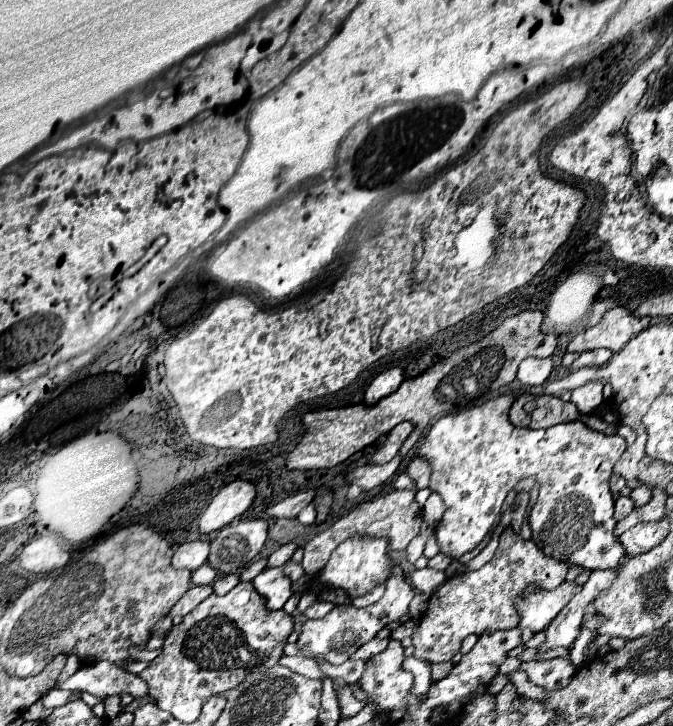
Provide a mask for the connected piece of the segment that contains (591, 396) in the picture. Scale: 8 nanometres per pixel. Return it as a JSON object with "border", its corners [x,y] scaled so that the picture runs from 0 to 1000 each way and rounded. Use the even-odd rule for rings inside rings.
{"border":[[[872,526],[851,537],[848,554],[860,562],[860,567],[875,570],[896,554],[896,529],[893,526]]]}

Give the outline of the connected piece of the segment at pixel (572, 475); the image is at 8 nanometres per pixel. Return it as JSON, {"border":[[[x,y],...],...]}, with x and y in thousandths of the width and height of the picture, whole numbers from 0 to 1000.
{"border":[[[741,545],[715,559],[652,576],[623,620],[623,628],[634,631],[643,645],[637,672],[661,691],[661,708],[646,727],[655,760],[667,769],[682,769],[709,755],[730,733],[753,680],[774,661],[792,658],[801,680],[789,702],[789,730],[792,738],[801,738],[801,752],[819,749],[819,744],[807,744],[807,727],[819,722],[825,700],[848,689],[848,694],[866,694],[866,716],[872,716],[866,749],[860,755],[819,749],[816,766],[878,785],[917,782],[929,755],[911,738],[914,716],[905,658],[932,609],[917,598],[902,601],[878,592],[860,579],[810,592],[768,590],[753,576],[759,556],[762,545]]]}

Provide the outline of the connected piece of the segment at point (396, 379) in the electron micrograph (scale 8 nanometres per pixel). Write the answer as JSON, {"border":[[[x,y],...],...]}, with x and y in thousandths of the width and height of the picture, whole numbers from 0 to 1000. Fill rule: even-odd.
{"border":[[[578,507],[578,510],[566,512],[566,515],[548,529],[548,534],[545,534],[545,540],[542,540],[542,556],[551,559],[551,556],[563,554],[566,548],[584,543],[584,540],[596,532],[599,523],[602,523],[602,518],[599,518],[599,510],[596,510],[596,507]]]}

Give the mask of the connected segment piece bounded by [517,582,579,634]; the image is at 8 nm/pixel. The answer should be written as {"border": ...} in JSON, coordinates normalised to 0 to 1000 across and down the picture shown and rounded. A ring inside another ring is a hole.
{"border":[[[837,802],[831,810],[819,815],[792,815],[783,821],[771,821],[771,865],[786,865],[792,873],[810,868],[819,854],[845,832],[845,826],[860,815],[854,802]]]}

